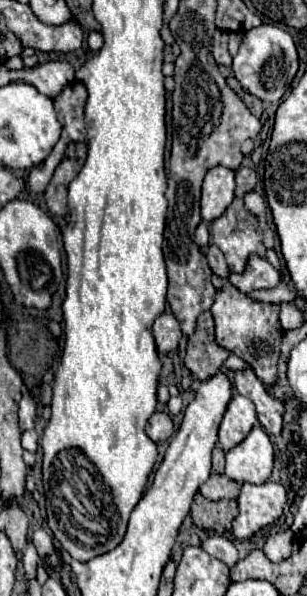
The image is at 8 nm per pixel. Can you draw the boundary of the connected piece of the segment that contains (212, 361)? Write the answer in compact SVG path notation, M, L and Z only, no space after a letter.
M211 311L201 313L197 321L197 329L187 341L187 355L183 359L185 367L199 381L207 381L221 369L227 357L229 357L229 351L215 343L215 325L213 325Z

